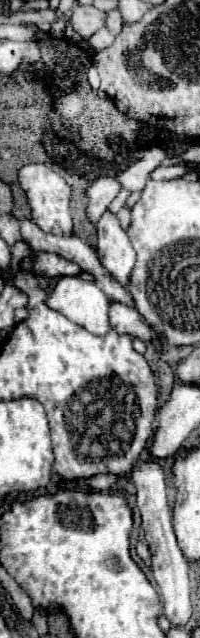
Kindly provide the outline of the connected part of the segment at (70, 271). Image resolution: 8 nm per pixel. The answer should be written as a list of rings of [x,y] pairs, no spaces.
[[[39,252],[35,258],[27,258],[23,262],[23,268],[33,270],[37,274],[47,274],[49,278],[59,278],[59,276],[79,276],[83,270],[65,258],[59,258],[57,254],[47,254]]]

